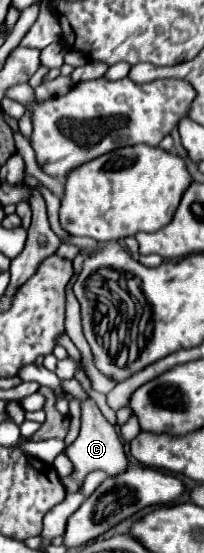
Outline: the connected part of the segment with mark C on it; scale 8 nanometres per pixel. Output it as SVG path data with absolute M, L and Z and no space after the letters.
M84 400L82 402L82 428L80 428L80 436L76 438L76 442L72 446L65 449L65 453L74 466L74 472L70 477L61 478L61 482L68 493L80 491L85 477L92 470L102 470L108 476L118 476L130 464L128 456L124 452L124 444L122 444L122 440L118 436L116 428L102 416L100 408L92 400Z

